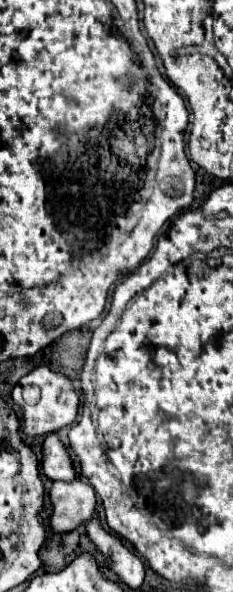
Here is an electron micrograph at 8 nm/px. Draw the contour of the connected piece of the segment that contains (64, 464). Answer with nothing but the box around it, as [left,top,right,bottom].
[41,433,75,481]

